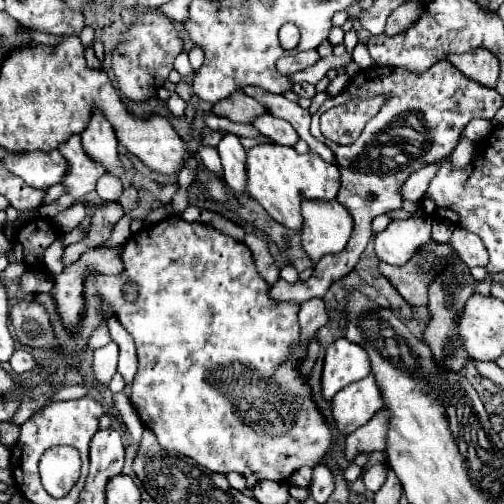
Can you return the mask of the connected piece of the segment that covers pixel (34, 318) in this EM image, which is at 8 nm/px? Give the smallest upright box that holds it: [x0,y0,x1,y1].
[10,300,52,350]

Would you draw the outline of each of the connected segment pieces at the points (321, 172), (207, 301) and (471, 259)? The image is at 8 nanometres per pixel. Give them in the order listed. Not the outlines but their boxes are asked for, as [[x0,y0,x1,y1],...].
[[246,144,340,230],[92,216,332,488],[450,228,488,268]]

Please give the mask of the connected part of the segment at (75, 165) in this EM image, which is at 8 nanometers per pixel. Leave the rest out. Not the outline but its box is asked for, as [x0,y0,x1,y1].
[40,134,104,220]

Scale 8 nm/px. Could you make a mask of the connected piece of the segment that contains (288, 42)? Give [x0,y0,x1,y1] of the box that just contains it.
[279,23,295,49]

